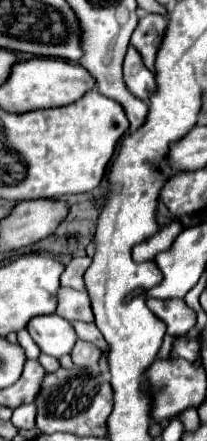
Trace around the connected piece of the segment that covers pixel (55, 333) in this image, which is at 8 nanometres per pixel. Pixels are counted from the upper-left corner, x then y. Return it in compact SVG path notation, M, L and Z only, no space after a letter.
M56 313L38 315L38 317L30 319L26 329L32 335L32 339L36 341L36 345L40 347L40 351L46 355L52 355L56 359L60 359L62 355L68 355L78 339L74 333L74 327L66 319L58 317Z

